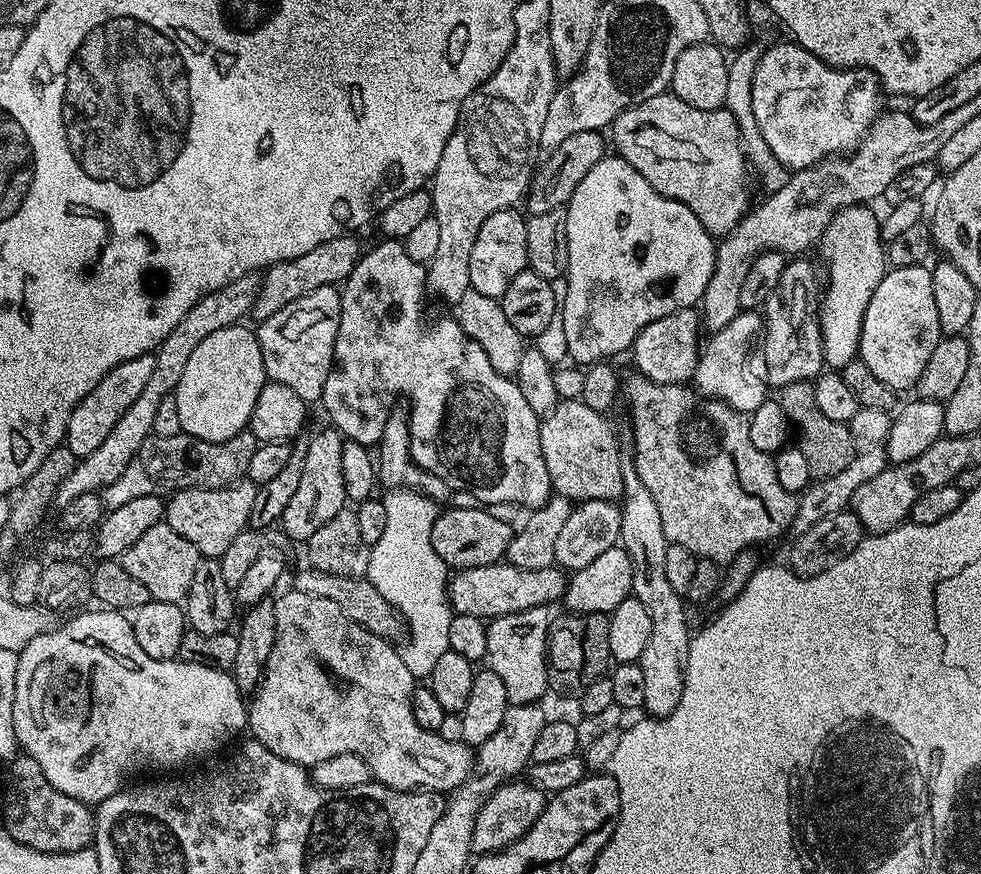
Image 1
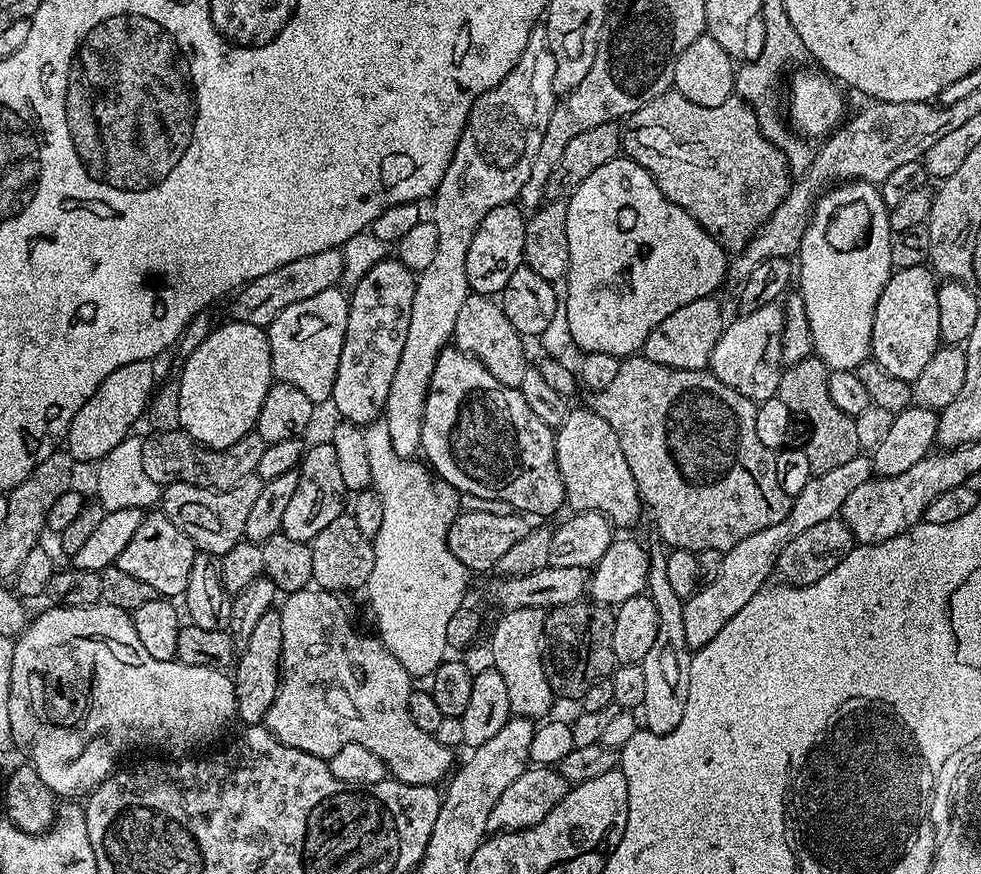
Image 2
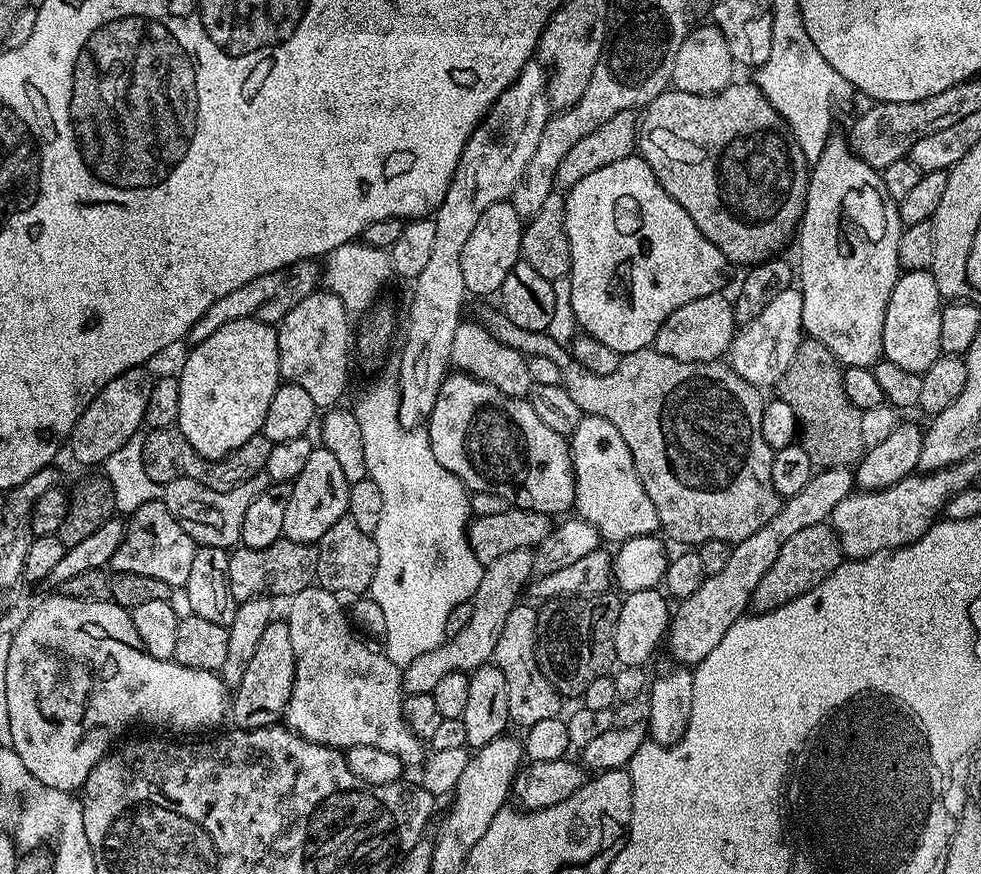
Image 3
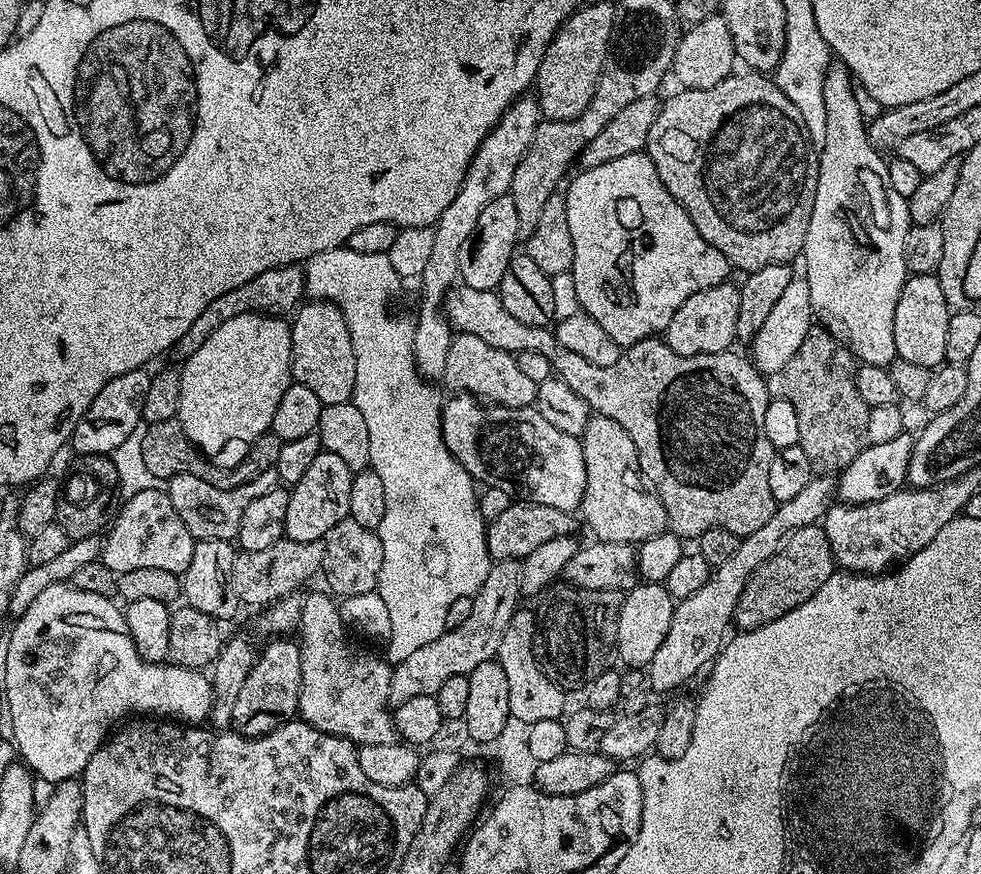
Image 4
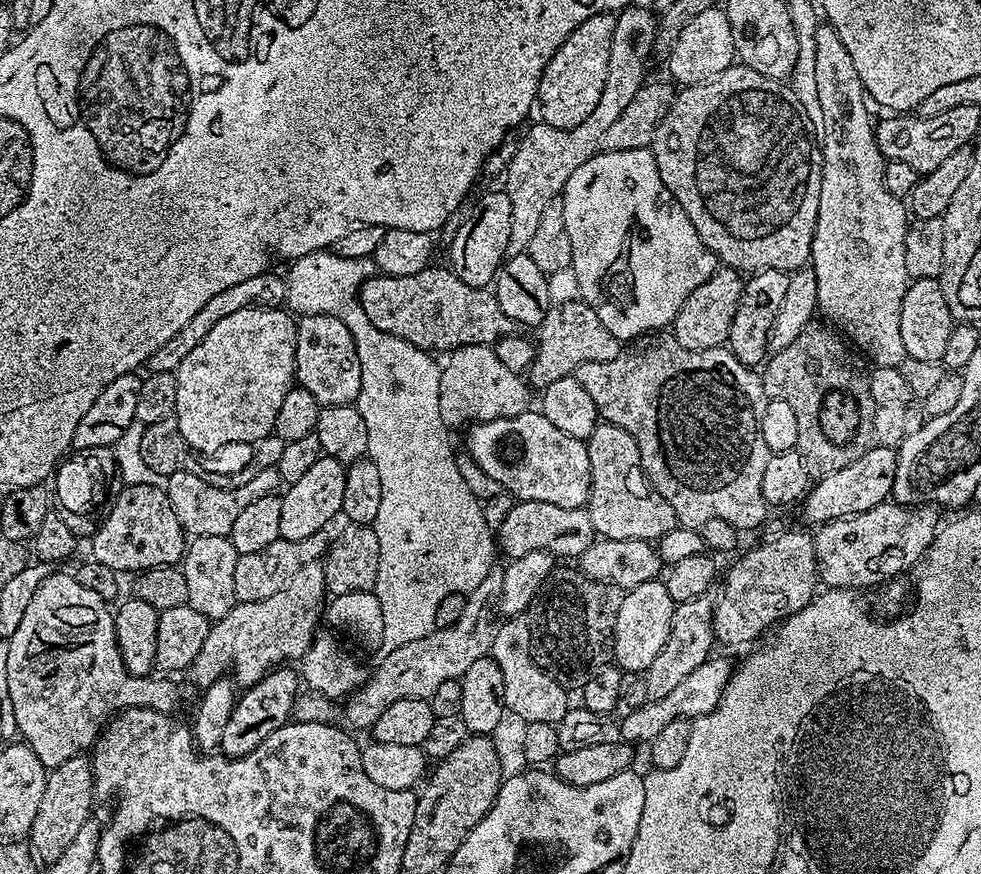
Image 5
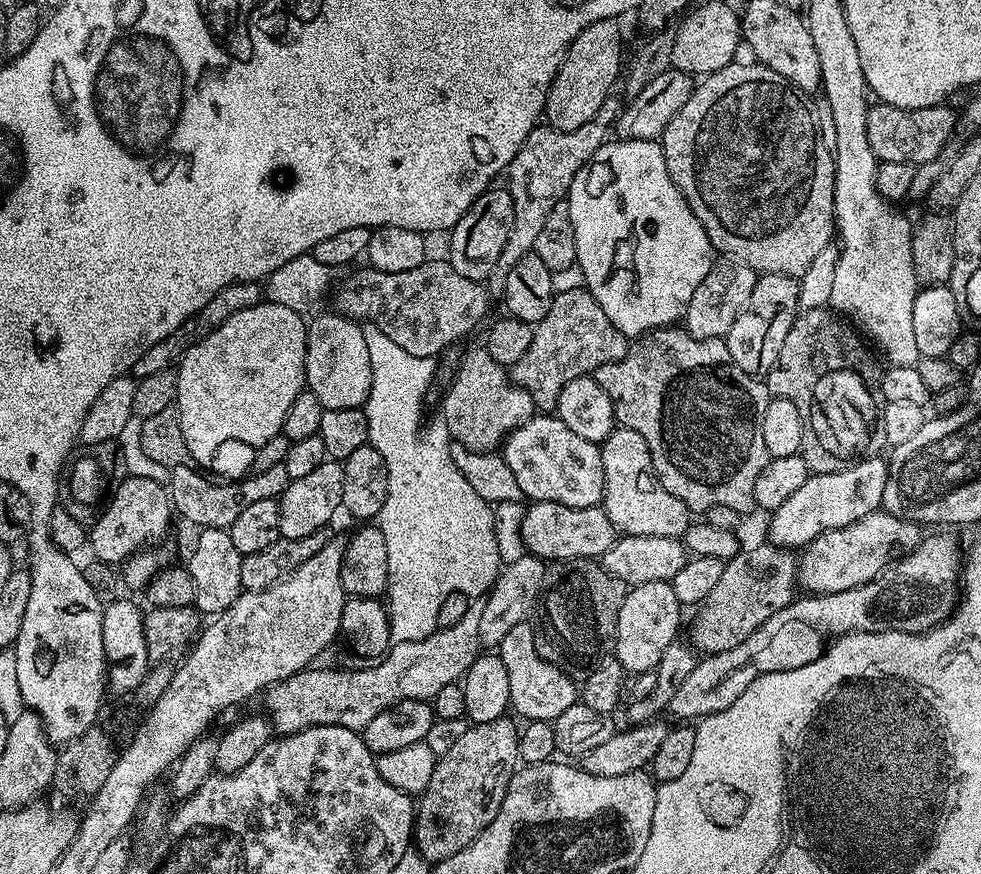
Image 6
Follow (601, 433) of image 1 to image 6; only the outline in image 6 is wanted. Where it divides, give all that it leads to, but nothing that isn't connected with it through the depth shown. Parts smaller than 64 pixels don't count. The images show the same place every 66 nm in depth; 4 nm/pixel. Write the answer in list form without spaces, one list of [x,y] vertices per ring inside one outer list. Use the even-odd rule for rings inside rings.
[[[617,426],[600,445],[600,453],[604,475],[602,507],[610,522],[626,536],[683,537],[690,523],[690,513],[687,506],[674,498],[656,477],[646,438],[642,438],[638,430]]]

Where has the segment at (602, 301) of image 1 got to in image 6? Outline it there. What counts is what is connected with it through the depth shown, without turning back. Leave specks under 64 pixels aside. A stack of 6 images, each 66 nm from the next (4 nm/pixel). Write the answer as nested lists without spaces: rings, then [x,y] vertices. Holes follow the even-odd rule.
[[[609,139],[578,170],[568,188],[566,203],[574,226],[575,264],[584,275],[583,287],[602,306],[602,314],[624,336],[639,338],[654,328],[675,325],[683,317],[694,290],[710,274],[714,249],[702,222],[690,210],[684,195],[666,170],[666,154],[660,140]]]

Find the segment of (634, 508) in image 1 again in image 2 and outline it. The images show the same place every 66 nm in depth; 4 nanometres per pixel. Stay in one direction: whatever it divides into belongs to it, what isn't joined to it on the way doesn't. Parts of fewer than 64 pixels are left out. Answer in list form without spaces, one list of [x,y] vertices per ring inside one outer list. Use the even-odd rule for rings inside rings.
[[[663,547],[652,548],[648,562],[648,587],[646,594],[658,610],[658,635],[650,646],[646,658],[642,661],[646,674],[646,698],[642,705],[642,724],[654,734],[666,734],[682,722],[686,711],[686,694],[690,694],[690,666],[693,649],[686,642],[686,630],[682,623],[684,601],[674,594],[666,575],[666,552]]]

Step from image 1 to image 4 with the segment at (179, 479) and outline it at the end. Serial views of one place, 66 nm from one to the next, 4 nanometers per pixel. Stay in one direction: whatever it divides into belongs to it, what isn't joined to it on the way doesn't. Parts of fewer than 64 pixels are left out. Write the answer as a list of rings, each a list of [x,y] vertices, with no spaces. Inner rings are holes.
[[[179,419],[149,424],[144,428],[144,437],[142,438],[142,459],[146,462],[146,467],[150,474],[154,474],[161,482],[167,482],[172,476],[177,476],[185,472],[194,474],[210,486],[218,486],[218,490],[234,490],[250,478],[258,478],[262,470],[275,468],[278,462],[278,453],[282,450],[284,441],[280,440],[271,430],[264,433],[257,440],[251,441],[248,453],[244,456],[244,464],[236,464],[233,468],[219,468],[216,464],[211,464],[209,457],[201,453],[195,444],[190,442],[190,438],[182,430]]]

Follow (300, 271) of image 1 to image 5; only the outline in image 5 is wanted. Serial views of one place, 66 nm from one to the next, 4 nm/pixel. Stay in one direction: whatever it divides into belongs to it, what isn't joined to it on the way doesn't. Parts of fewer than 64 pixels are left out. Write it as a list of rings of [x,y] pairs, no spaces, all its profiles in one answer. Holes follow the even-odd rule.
[[[269,270],[254,278],[246,278],[246,282],[238,282],[238,286],[229,286],[219,294],[214,294],[214,298],[210,298],[210,302],[206,302],[206,306],[202,306],[202,310],[198,310],[198,314],[194,314],[194,318],[190,318],[190,322],[186,322],[186,326],[182,326],[182,330],[178,330],[178,334],[170,338],[170,342],[166,342],[166,346],[158,346],[158,350],[150,354],[146,365],[147,371],[149,373],[176,372],[178,366],[182,366],[182,358],[186,358],[186,354],[190,354],[190,350],[194,350],[194,346],[198,346],[198,342],[202,342],[202,338],[206,338],[206,334],[214,330],[214,325],[222,322],[222,318],[228,317],[229,314],[247,308],[281,307],[285,303],[285,277],[275,276],[276,274],[275,271]]]

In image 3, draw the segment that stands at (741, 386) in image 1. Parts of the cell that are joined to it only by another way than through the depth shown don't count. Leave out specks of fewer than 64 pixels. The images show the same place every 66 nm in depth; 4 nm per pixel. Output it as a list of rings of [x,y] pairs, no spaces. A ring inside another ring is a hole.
[[[794,286],[782,290],[758,317],[737,331],[726,353],[728,363],[752,385],[764,390],[775,387],[793,364],[794,354],[804,339],[803,326],[800,290]]]

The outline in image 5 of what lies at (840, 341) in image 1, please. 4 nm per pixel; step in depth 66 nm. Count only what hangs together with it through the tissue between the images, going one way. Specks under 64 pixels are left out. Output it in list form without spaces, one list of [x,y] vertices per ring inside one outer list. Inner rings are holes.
[[[828,22],[821,23],[816,32],[815,81],[818,86],[818,103],[821,107],[822,194],[818,202],[818,222],[812,243],[810,267],[818,284],[819,311],[833,320],[837,329],[846,333],[847,339],[878,368],[899,368],[906,358],[902,346],[902,298],[906,294],[910,277],[906,270],[906,234],[910,212],[905,201],[890,194],[884,181],[885,158],[878,150],[874,119],[868,113],[869,97],[864,91],[862,78],[854,67],[850,50]]]

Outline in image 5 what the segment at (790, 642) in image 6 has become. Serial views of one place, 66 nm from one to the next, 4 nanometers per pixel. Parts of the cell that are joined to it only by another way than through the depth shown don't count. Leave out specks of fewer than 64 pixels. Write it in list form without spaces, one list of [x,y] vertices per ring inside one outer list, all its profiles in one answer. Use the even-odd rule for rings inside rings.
[[[719,654],[713,655],[706,662],[702,662],[702,666],[698,666],[698,670],[694,670],[694,674],[688,675],[675,690],[666,694],[666,698],[648,700],[633,707],[633,712],[626,713],[624,720],[619,721],[620,739],[633,746],[647,745],[654,738],[658,738],[658,734],[665,726],[670,726],[670,722],[675,720],[693,721],[697,716],[710,714],[723,699],[733,671],[734,664],[731,664],[726,657],[719,656]]]

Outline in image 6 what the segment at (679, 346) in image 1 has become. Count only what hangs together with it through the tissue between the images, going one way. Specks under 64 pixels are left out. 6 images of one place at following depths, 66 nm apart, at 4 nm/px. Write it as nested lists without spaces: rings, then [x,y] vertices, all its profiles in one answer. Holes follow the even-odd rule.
[[[720,258],[713,263],[710,274],[702,278],[698,290],[694,290],[694,298],[686,306],[682,317],[682,327],[699,340],[718,340],[727,337],[730,326],[734,326],[734,318],[742,314],[742,310],[750,302],[750,294],[754,294],[754,286],[758,274],[746,262],[731,258]]]

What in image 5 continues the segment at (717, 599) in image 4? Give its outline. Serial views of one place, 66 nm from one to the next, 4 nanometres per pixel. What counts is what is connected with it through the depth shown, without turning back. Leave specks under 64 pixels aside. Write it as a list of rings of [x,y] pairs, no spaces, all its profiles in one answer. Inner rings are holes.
[[[711,595],[699,596],[694,598],[694,602],[682,602],[676,605],[676,613],[670,626],[670,638],[666,638],[666,646],[662,646],[662,651],[659,652],[658,658],[654,658],[654,662],[650,662],[648,669],[642,673],[645,688],[648,691],[648,700],[666,698],[666,694],[670,694],[675,690],[688,675],[694,674],[694,670],[698,670],[698,666],[702,666],[702,662],[706,662],[713,655],[712,612],[715,609],[716,602]]]

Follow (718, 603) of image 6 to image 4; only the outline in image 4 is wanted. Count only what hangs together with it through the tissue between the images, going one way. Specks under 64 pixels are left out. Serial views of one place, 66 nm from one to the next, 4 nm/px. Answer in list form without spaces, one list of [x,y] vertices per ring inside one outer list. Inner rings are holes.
[[[819,523],[794,530],[778,551],[762,562],[762,566],[758,566],[758,570],[754,570],[754,574],[748,578],[742,598],[738,598],[735,627],[740,630],[761,628],[766,622],[774,622],[774,618],[782,618],[782,614],[814,598],[814,594],[822,590],[822,582],[826,582],[826,578],[830,578],[837,568],[830,542]]]

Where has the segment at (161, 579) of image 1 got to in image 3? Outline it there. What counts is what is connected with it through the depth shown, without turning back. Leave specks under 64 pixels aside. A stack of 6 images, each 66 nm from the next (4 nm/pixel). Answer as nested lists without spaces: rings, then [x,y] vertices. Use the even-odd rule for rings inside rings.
[[[163,499],[154,500],[138,506],[138,510],[127,517],[124,537],[110,568],[112,572],[147,574],[149,578],[159,578],[174,590],[180,590],[185,587],[190,575],[190,566],[193,565],[197,547],[196,541],[190,538],[190,534],[186,534],[186,530],[182,530],[174,514],[170,514]]]

